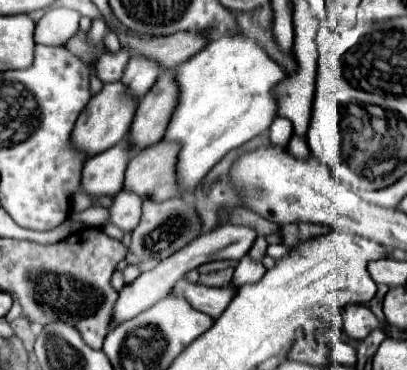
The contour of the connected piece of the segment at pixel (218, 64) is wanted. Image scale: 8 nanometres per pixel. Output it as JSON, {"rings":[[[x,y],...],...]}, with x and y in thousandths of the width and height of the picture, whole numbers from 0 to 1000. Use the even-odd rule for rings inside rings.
{"rings":[[[595,86],[521,108],[506,130],[437,178],[432,216],[442,232],[442,276],[423,308],[403,378],[447,389],[437,416],[437,492],[452,541],[472,535],[491,486],[565,405],[590,400],[663,346],[683,303],[673,238],[703,216],[703,205],[708,195],[678,173],[624,103]]]}

